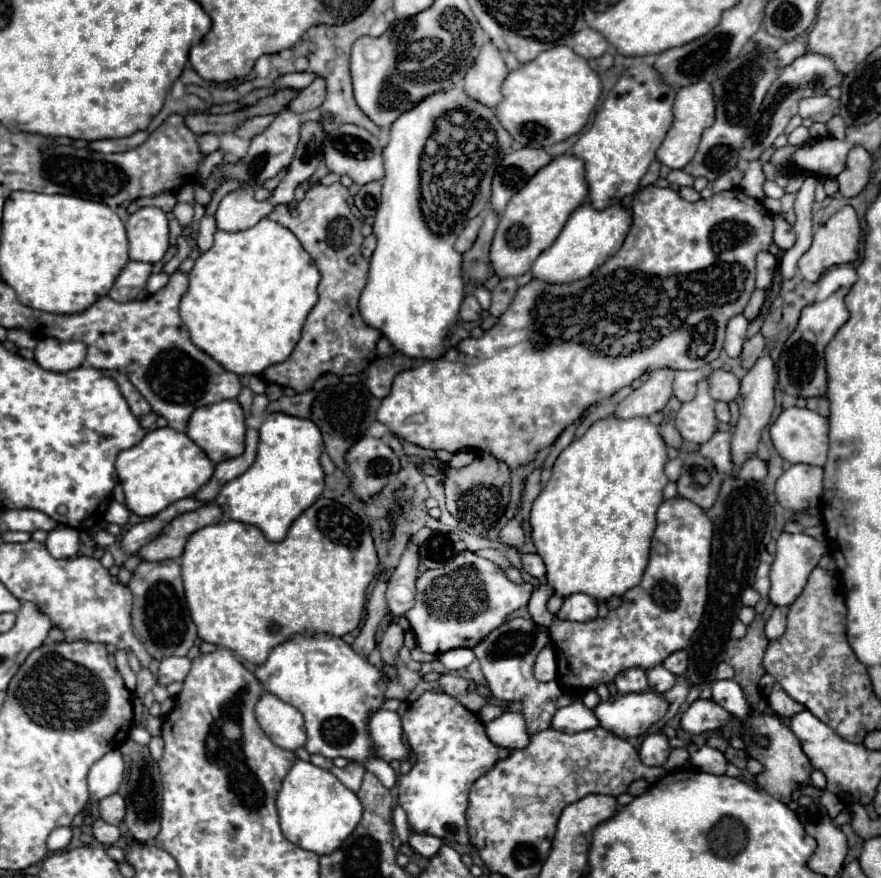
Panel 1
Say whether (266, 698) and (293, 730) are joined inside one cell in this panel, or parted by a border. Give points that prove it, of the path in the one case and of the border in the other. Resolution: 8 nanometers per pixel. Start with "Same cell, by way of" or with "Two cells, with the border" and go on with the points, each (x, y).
Same cell, by way of (284, 722)

